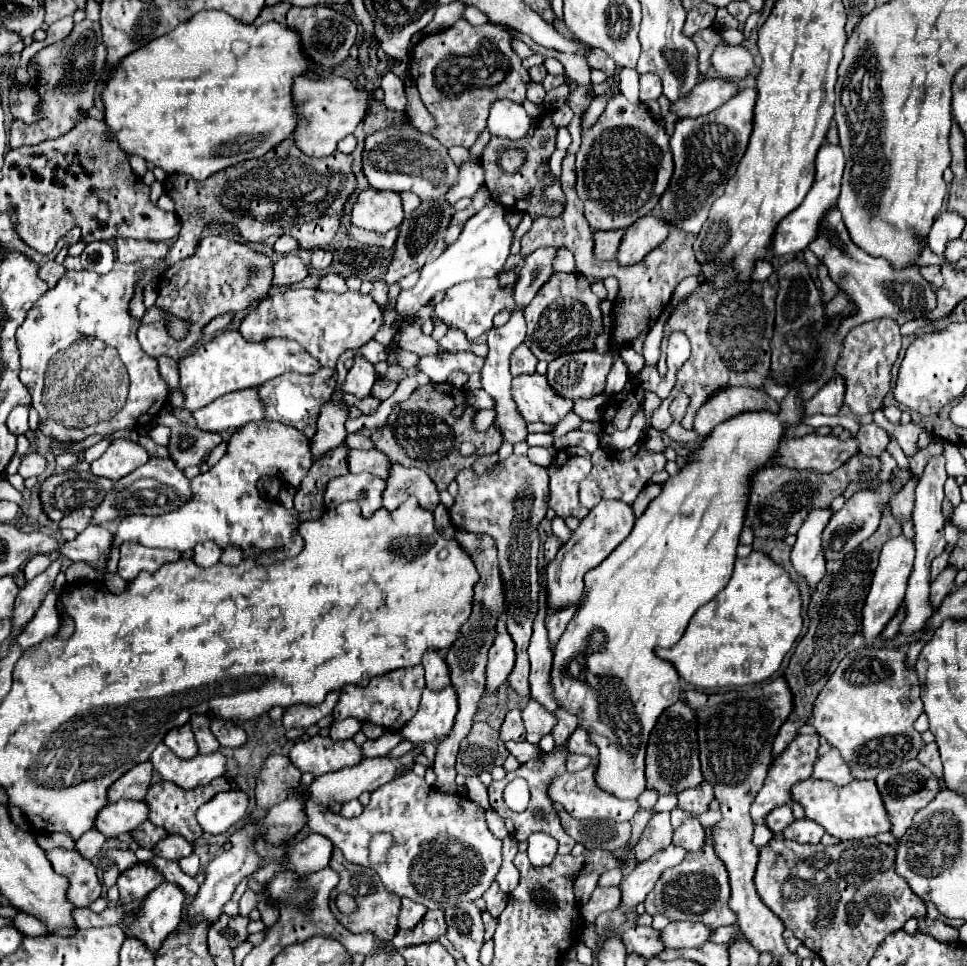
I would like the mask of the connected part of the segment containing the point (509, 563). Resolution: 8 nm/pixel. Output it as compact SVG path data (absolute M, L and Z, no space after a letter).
M511 456L503 464L493 468L493 474L477 476L473 470L461 470L457 474L459 494L453 508L449 510L451 522L455 528L489 534L495 538L499 550L499 568L505 584L505 602L507 602L507 630L515 642L517 662L509 674L511 688L525 700L529 700L529 656L527 646L531 640L533 618L537 614L537 550L539 534L537 526L547 512L547 468L533 464L527 456Z

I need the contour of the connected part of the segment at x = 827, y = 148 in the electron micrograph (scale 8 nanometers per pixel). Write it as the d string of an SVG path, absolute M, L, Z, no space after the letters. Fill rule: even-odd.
M825 142L819 152L817 152L817 162L815 162L815 168L817 168L817 174L815 174L815 182L813 182L813 188L809 190L807 198L803 200L803 204L787 214L779 224L777 224L777 230L775 230L775 236L773 236L773 252L775 256L783 256L783 254L789 254L789 252L801 252L803 248L809 246L809 242L815 238L817 234L817 224L819 220L823 218L823 214L835 206L837 202L837 196L839 196L839 184L841 184L841 176L843 176L843 170L845 170L845 154L841 150L839 144L829 144Z

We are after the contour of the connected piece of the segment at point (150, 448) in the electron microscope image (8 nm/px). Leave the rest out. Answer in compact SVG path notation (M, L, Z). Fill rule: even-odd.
M139 436L139 444L149 452L149 456L161 456L161 458L167 456L167 448L155 444L149 436Z

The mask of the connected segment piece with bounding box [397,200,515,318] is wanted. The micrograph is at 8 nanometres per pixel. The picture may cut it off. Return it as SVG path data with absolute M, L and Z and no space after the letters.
M491 200L485 208L481 208L475 216L471 216L465 222L461 236L437 260L433 258L423 266L421 280L413 288L401 290L401 294L397 298L397 312L403 318L415 316L429 302L429 298L433 298L441 290L447 290L465 280L497 276L501 272L501 268L505 266L507 258L511 256L513 234L515 234L513 228L505 220L503 206L497 204L495 200Z

